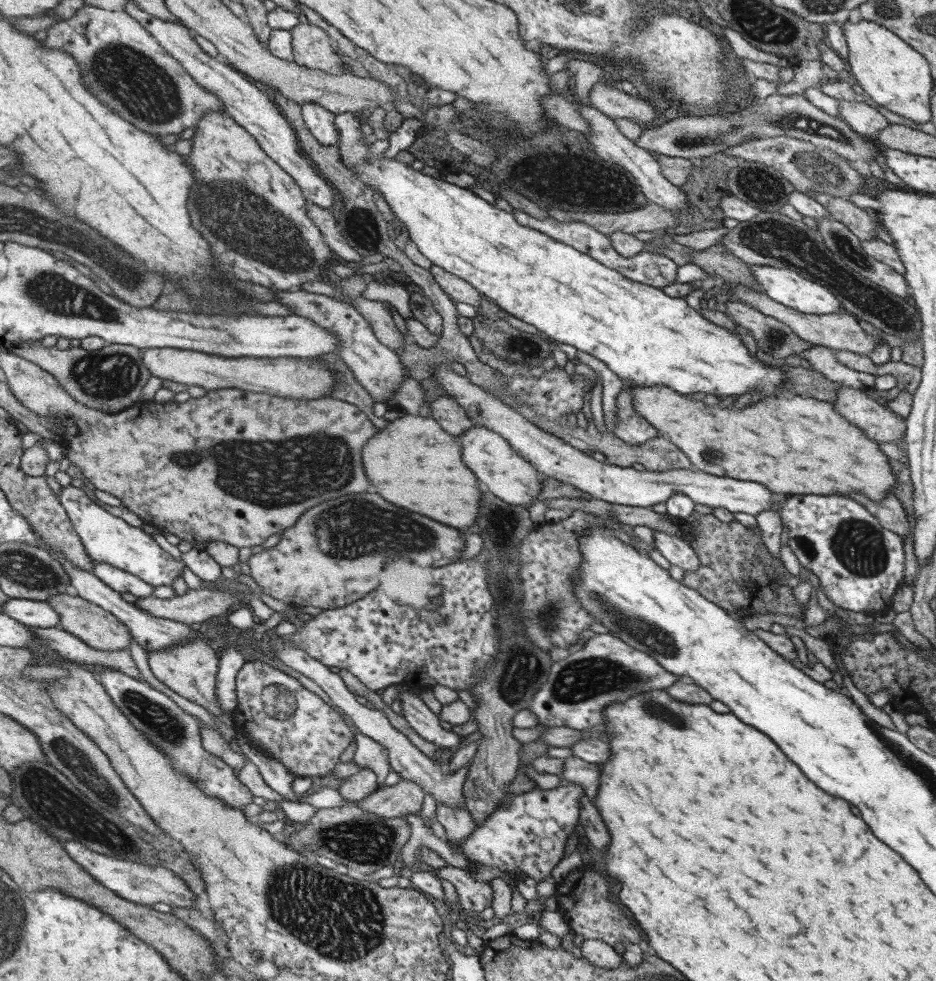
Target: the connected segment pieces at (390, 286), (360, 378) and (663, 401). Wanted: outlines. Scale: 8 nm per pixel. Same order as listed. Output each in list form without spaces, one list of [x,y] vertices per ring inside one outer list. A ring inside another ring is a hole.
[[[369,281],[363,289],[363,298],[374,300],[377,302],[392,305],[395,310],[401,315],[403,320],[411,319],[411,311],[408,309],[409,293],[406,288],[399,283],[385,283],[378,281]]]
[[[300,288],[287,291],[274,290],[274,300],[286,306],[291,311],[291,315],[311,320],[337,339],[337,345],[339,345],[337,356],[346,364],[355,380],[375,402],[383,402],[383,404],[388,402],[397,388],[401,386],[401,382],[408,377],[397,354],[377,341],[367,322],[349,303],[337,301],[323,294],[302,291]]]
[[[623,385],[623,390],[624,388],[629,388],[635,412],[639,416],[642,416],[653,428],[656,428],[659,435],[663,435],[677,446],[689,459],[689,462],[692,463],[693,468],[703,471],[704,473],[735,480],[756,482],[767,487],[768,491],[771,491],[776,497],[781,497],[784,494],[790,494],[789,496],[806,494],[845,494],[845,492],[849,492],[849,490],[857,490],[857,492],[865,494],[869,500],[875,500],[875,502],[878,503],[877,500],[881,500],[885,492],[892,493],[890,490],[896,479],[889,465],[889,459],[879,450],[877,442],[869,440],[854,424],[849,424],[846,420],[843,420],[843,417],[839,416],[834,411],[831,403],[819,402],[819,400],[814,400],[802,394],[781,394],[781,396],[773,396],[773,398],[771,398],[771,396],[769,396],[769,398],[763,398],[763,400],[759,400],[759,402],[755,402],[755,404],[745,406],[745,408],[733,408],[733,406],[729,406],[729,408],[719,408],[719,406],[705,406],[703,402],[693,402],[691,398],[679,396],[677,392],[671,392],[669,388],[635,388],[634,386],[627,387]]]

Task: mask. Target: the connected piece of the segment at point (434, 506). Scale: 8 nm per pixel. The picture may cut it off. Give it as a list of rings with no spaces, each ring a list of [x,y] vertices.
[[[411,414],[389,421],[376,434],[363,443],[361,461],[369,484],[383,500],[459,530],[473,524],[480,491],[476,476],[461,461],[461,447],[455,436],[447,434],[430,416]]]

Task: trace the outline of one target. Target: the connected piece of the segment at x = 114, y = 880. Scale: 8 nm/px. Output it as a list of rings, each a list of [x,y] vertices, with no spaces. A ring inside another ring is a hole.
[[[65,841],[63,844],[67,854],[78,864],[81,864],[86,872],[89,872],[95,880],[125,900],[149,906],[155,904],[155,902],[163,902],[163,904],[168,904],[172,908],[195,906],[196,896],[183,881],[174,876],[173,872],[170,872],[167,868],[161,866],[149,868],[147,864],[139,864],[137,861],[109,857],[87,848],[85,844],[81,844],[79,841]]]

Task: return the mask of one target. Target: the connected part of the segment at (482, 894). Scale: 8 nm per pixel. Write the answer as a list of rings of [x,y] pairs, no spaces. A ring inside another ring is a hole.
[[[450,865],[434,871],[435,876],[447,880],[454,886],[460,908],[474,913],[482,911],[487,906],[490,907],[492,899],[490,883],[477,881],[469,872],[453,868]]]

